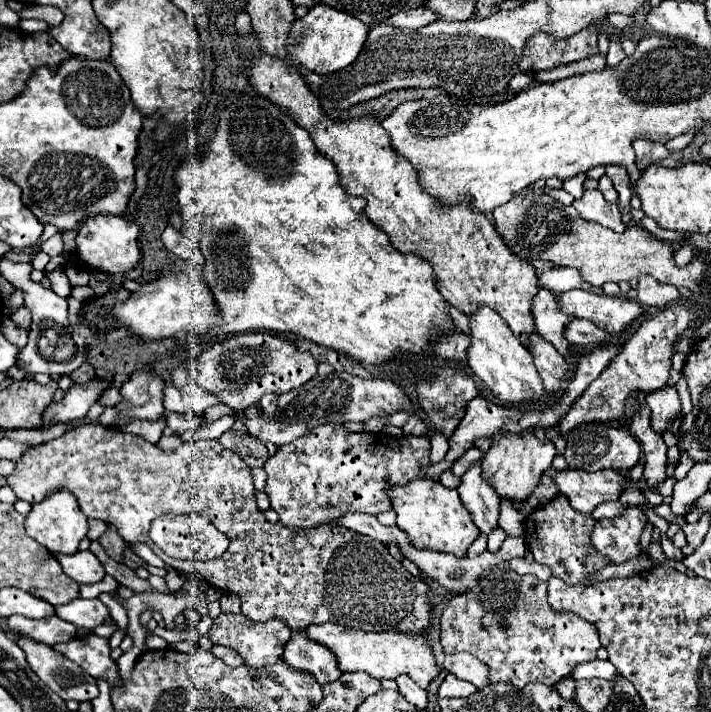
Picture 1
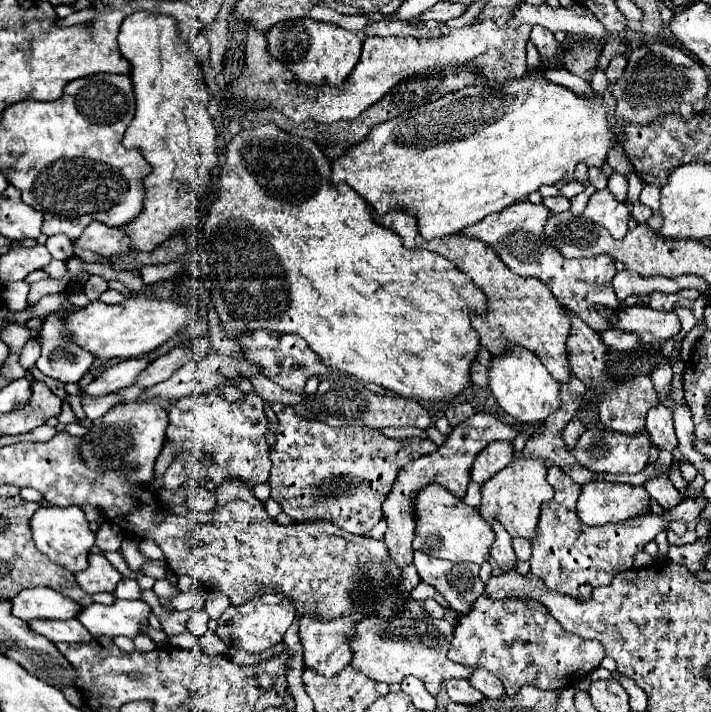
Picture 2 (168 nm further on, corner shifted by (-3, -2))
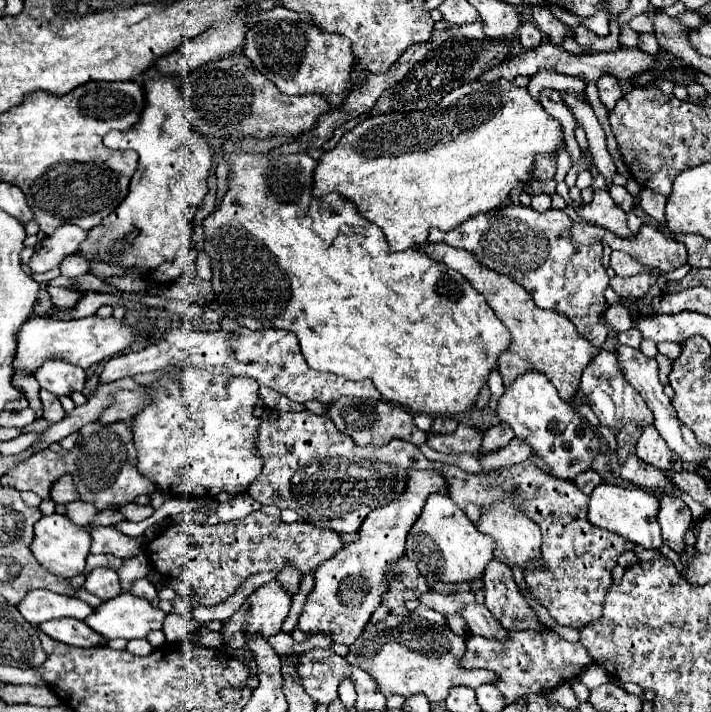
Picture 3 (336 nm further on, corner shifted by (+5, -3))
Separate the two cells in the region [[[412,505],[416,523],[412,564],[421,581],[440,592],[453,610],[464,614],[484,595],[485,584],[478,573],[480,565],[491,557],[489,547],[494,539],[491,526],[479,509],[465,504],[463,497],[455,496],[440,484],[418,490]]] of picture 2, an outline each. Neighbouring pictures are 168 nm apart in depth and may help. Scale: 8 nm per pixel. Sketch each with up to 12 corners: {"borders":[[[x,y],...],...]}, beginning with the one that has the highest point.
{"borders":[[[433,483],[412,505],[413,549],[481,565],[494,539],[463,497]],[[413,549],[420,580],[460,615],[484,595],[479,564]]]}

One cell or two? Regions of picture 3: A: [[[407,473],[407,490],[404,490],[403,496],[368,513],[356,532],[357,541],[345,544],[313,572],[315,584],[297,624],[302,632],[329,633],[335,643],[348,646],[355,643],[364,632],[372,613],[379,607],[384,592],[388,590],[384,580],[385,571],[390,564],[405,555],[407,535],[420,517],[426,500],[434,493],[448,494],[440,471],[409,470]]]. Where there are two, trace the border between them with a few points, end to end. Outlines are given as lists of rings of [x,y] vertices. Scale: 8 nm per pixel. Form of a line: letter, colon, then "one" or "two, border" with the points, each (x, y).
A: one

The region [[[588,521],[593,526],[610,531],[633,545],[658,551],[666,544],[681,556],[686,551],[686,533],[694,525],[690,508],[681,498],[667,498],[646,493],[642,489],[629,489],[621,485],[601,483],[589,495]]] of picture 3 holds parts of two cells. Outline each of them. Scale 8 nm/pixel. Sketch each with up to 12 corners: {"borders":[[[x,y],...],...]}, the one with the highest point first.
{"borders":[[[601,483],[588,521],[633,545],[664,545],[660,500]],[[660,496],[664,544],[681,556],[694,525],[681,498]]]}

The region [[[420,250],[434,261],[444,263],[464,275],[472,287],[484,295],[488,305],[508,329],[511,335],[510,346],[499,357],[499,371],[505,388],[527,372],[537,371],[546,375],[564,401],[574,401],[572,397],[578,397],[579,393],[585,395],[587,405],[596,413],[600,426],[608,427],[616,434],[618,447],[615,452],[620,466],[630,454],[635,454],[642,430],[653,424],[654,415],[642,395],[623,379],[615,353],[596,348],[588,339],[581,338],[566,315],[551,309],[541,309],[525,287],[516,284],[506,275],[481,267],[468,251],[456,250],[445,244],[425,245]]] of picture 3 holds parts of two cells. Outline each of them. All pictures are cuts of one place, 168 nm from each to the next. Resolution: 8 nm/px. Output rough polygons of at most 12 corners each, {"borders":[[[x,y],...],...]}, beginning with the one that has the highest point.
{"borders":[[[445,244],[420,250],[464,275],[508,329],[505,388],[548,377],[564,401],[601,348],[525,287]],[[601,348],[579,389],[622,466],[654,415]]]}

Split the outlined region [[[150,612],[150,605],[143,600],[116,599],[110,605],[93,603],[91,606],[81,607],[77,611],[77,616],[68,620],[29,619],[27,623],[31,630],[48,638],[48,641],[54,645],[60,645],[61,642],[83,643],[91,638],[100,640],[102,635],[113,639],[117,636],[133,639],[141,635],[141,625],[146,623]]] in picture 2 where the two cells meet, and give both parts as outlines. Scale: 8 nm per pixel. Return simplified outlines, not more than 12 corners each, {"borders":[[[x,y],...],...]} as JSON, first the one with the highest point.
{"borders":[[[116,599],[77,611],[92,638],[141,635],[151,607]],[[76,617],[68,620],[29,619],[31,630],[61,642],[92,638]]]}

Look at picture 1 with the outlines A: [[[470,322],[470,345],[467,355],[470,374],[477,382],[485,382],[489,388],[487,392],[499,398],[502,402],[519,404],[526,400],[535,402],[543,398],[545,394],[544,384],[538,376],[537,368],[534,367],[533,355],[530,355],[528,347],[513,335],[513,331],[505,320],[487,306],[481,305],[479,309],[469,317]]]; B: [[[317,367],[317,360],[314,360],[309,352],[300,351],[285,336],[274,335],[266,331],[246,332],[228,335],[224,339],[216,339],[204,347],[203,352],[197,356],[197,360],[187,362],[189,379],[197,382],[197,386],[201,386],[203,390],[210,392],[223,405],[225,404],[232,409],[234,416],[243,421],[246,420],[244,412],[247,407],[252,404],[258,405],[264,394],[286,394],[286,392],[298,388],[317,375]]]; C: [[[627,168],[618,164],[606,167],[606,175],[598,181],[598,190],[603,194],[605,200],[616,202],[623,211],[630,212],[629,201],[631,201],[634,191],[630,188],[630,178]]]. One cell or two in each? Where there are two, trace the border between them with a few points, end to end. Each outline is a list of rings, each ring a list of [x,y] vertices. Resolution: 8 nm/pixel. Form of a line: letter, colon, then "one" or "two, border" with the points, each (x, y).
A: one
B: one
C: two, border (606, 174), (617, 193), (618, 202)

